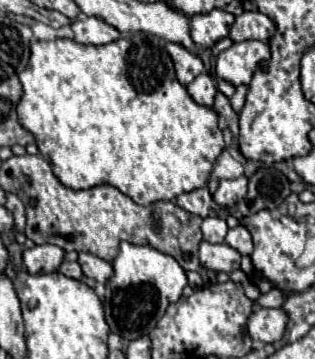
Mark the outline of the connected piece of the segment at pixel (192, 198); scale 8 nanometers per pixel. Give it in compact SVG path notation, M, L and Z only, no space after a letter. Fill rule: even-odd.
M204 187L196 189L194 192L188 192L188 194L180 194L174 202L176 202L180 208L184 208L184 210L188 210L188 212L192 212L192 214L198 215L202 218L206 218L209 213L206 211L209 210L206 209L209 206L208 203L206 206L206 202L211 204L212 195L209 190ZM208 194L210 194L210 198L208 198Z

